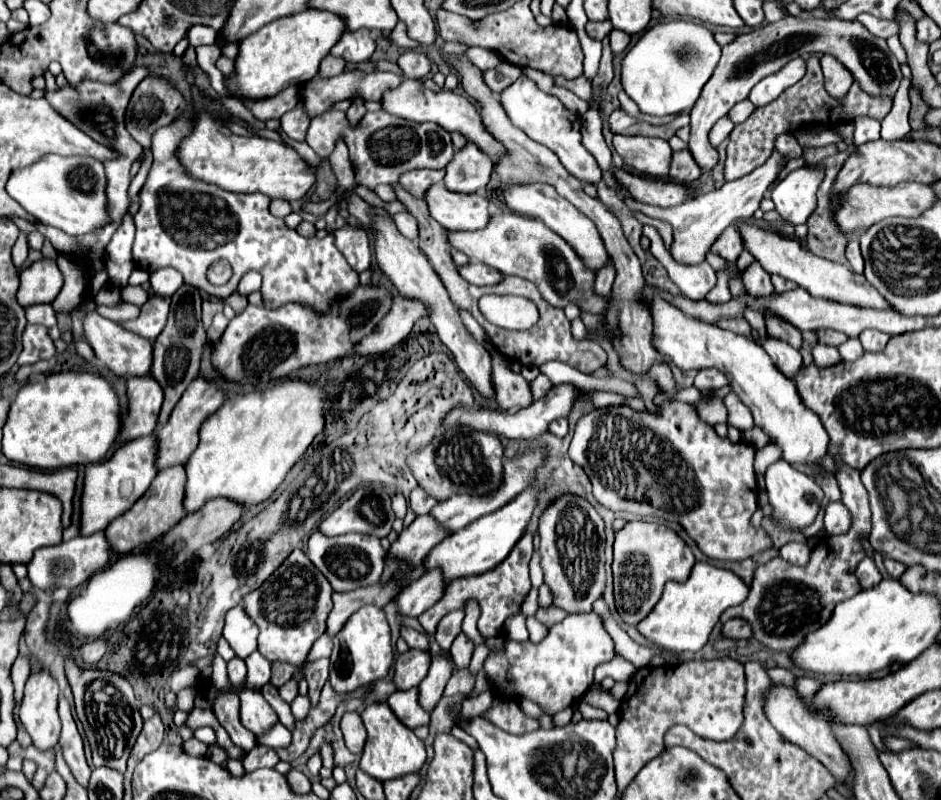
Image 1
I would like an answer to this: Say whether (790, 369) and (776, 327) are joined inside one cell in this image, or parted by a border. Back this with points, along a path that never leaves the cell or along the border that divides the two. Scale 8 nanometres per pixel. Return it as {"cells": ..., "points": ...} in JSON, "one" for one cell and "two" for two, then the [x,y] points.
{"cells":"two","points":[[768,336],[771,336],[772,338],[775,338],[779,341],[784,341],[785,343],[791,345],[791,347],[800,350]]}

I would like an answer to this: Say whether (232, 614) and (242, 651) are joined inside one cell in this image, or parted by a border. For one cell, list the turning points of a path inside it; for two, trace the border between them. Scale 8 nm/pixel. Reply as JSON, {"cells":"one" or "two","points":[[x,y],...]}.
{"cells":"one","points":[[237,633]]}

